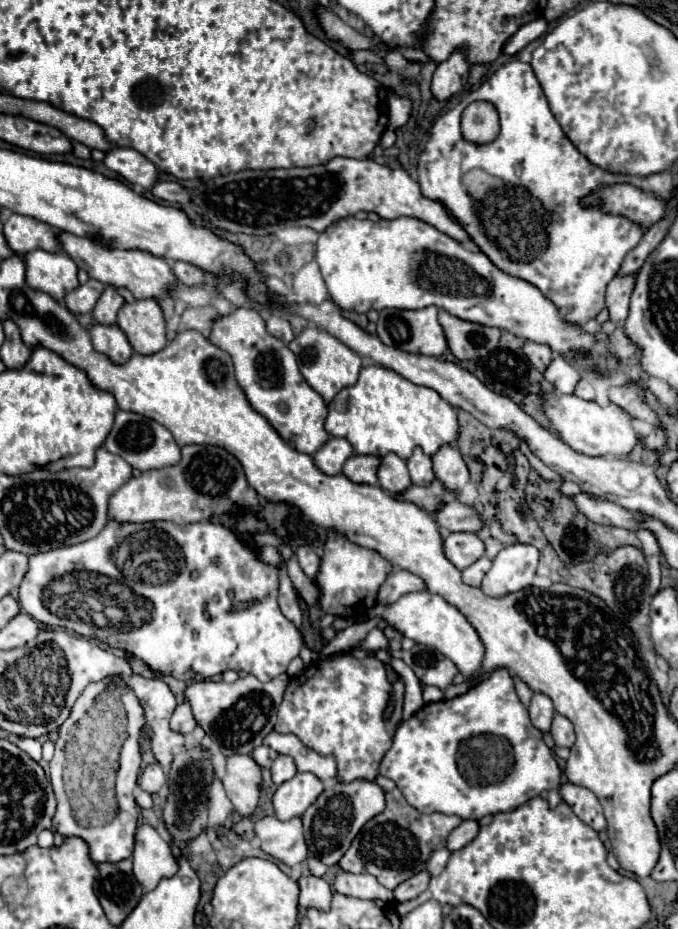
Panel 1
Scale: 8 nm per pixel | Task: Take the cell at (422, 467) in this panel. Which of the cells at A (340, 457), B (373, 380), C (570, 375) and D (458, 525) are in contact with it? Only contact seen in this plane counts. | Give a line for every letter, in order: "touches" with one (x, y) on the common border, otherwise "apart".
A: apart
B: touches (422, 451)
C: apart
D: apart

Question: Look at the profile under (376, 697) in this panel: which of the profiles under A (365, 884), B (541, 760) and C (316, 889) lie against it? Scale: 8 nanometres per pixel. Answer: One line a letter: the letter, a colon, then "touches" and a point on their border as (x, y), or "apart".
A: apart
B: touches (390, 746)
C: apart

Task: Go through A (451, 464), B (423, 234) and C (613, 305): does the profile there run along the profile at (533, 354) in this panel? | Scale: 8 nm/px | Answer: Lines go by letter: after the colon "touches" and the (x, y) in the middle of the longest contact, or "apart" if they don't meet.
A: apart
B: touches (542, 343)
C: apart

